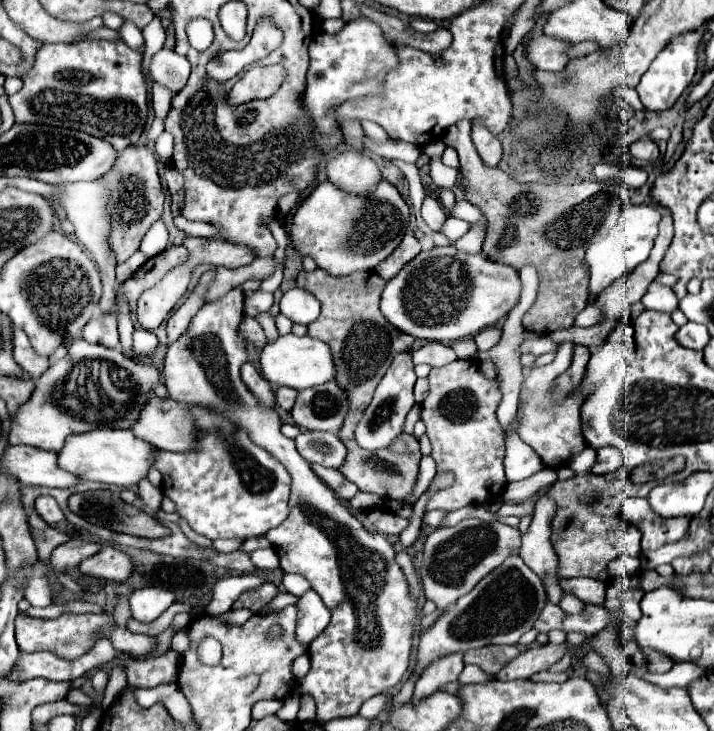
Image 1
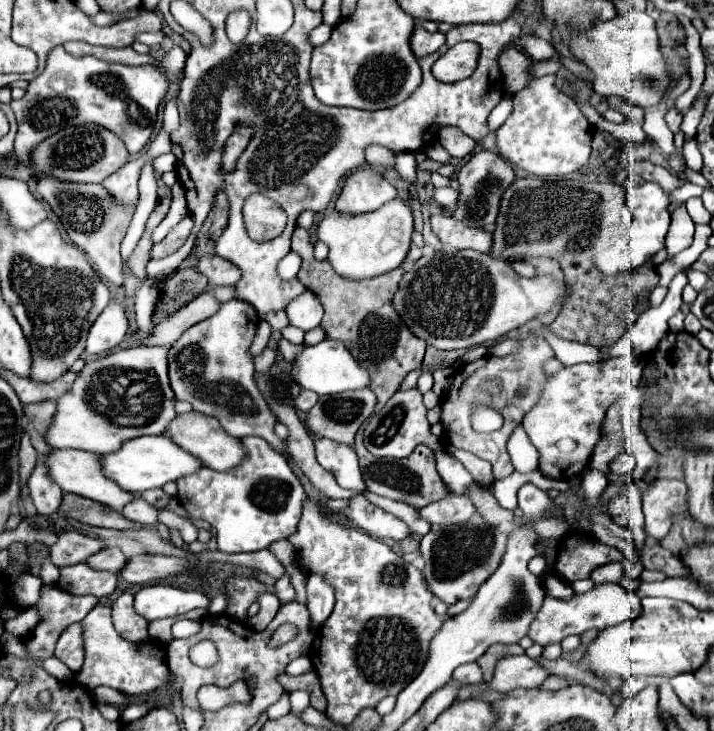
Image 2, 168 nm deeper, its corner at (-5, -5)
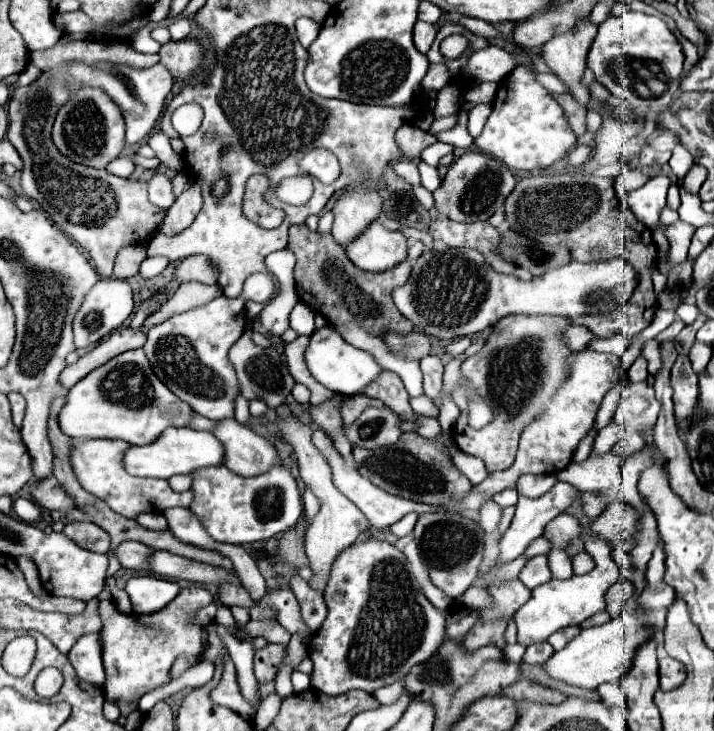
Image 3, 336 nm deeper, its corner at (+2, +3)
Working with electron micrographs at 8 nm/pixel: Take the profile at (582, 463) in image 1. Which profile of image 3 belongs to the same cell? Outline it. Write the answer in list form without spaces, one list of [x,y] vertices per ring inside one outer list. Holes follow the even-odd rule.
[[[579,499],[573,503],[573,507],[567,513],[573,513],[573,517],[577,517],[581,521],[581,525],[583,525],[581,539],[585,541],[585,551],[589,551],[589,555],[595,561],[595,569],[587,575],[573,575],[567,581],[551,579],[549,583],[539,585],[531,591],[531,599],[525,605],[521,605],[521,609],[517,609],[517,613],[513,615],[513,619],[517,623],[517,643],[521,643],[521,645],[533,645],[533,643],[547,641],[549,635],[553,635],[557,629],[563,629],[569,625],[581,625],[587,617],[595,615],[597,611],[605,611],[605,591],[609,591],[609,587],[621,575],[619,567],[611,559],[613,547],[609,547],[605,543],[593,543],[593,539],[589,539],[591,519],[587,515],[581,515]]]

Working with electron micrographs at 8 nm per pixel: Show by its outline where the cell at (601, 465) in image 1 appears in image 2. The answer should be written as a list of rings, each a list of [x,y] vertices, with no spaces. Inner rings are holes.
[[[618,455],[614,461],[610,461],[610,473],[612,475],[628,475],[636,467],[636,461],[632,455]]]

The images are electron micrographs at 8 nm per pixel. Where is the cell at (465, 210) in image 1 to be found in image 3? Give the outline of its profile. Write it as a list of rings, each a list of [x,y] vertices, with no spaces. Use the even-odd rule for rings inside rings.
[[[419,161],[417,167],[419,167],[419,173],[421,173],[421,185],[427,191],[435,191],[441,185],[441,179],[437,175],[437,169],[435,167],[429,167],[425,161]]]

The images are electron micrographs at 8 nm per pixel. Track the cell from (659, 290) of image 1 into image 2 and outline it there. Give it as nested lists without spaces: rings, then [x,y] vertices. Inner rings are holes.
[[[678,207],[672,213],[672,225],[666,235],[666,251],[668,251],[668,261],[672,261],[680,251],[692,245],[692,235],[694,235],[694,221],[690,219],[688,211],[684,207]]]

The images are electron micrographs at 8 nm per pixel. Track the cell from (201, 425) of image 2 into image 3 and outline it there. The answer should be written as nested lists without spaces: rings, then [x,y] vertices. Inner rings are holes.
[[[235,419],[221,421],[213,435],[221,439],[225,447],[225,463],[233,473],[241,477],[263,475],[279,463],[279,453],[275,445],[251,431],[249,427],[237,423]]]

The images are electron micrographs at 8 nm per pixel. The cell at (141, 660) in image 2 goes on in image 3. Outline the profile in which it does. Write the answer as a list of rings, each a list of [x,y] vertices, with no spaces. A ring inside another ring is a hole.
[[[191,585],[179,591],[179,595],[153,615],[121,613],[113,599],[103,599],[99,603],[99,613],[103,619],[101,641],[103,641],[103,665],[107,673],[105,697],[107,701],[135,703],[151,689],[161,687],[171,677],[171,665],[177,657],[187,657],[191,665],[199,661],[203,649],[203,627],[193,621],[193,615],[213,603],[213,595],[201,587]]]

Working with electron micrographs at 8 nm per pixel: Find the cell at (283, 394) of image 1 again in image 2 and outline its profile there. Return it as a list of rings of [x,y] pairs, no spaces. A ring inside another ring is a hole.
[[[300,391],[300,395],[296,397],[296,409],[300,411],[310,411],[318,401],[318,395],[314,391]]]

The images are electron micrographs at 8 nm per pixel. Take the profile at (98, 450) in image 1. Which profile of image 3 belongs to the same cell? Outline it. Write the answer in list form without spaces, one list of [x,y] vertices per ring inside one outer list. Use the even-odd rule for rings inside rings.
[[[169,427],[165,433],[149,445],[143,447],[131,447],[125,453],[125,469],[131,475],[139,477],[159,477],[159,479],[169,479],[173,475],[181,473],[193,473],[203,467],[217,467],[223,465],[223,445],[221,441],[211,433],[211,431],[195,431],[189,427]]]

